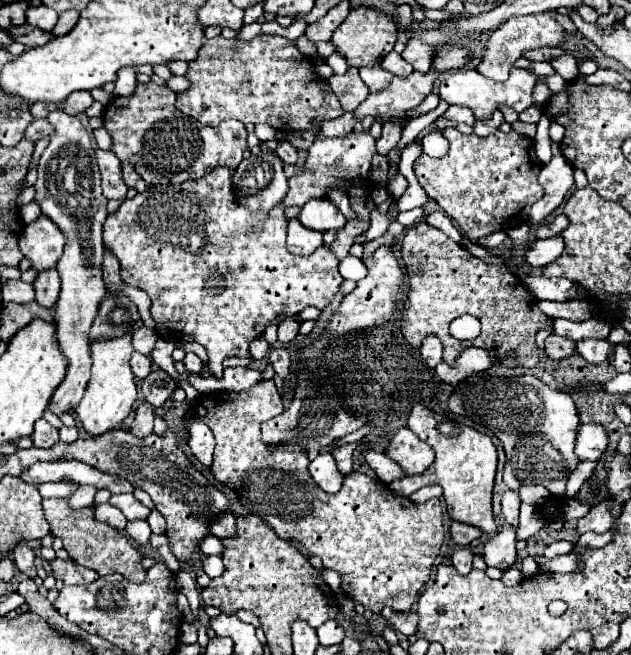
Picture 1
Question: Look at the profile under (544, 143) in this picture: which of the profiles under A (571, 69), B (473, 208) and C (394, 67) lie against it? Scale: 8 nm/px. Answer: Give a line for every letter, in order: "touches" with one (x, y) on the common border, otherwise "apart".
A: apart
B: touches (536, 153)
C: apart

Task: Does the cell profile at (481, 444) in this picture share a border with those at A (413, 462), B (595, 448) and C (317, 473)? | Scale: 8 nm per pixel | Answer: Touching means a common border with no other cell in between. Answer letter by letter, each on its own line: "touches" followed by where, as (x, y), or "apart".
A: touches (428, 445)
B: apart
C: apart

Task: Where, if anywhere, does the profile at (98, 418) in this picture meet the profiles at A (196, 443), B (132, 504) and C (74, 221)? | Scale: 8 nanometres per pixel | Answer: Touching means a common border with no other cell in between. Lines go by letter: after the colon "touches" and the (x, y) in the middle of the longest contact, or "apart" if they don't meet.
A: apart
B: apart
C: touches (88, 378)

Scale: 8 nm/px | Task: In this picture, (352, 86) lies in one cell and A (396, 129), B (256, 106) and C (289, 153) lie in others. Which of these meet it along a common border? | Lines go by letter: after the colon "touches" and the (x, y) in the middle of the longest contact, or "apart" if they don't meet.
A: apart
B: touches (337, 98)
C: apart

